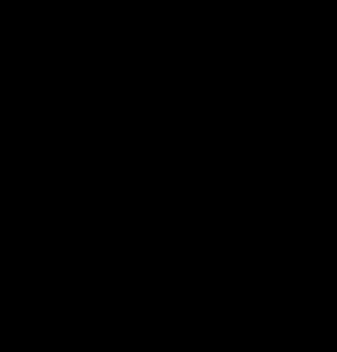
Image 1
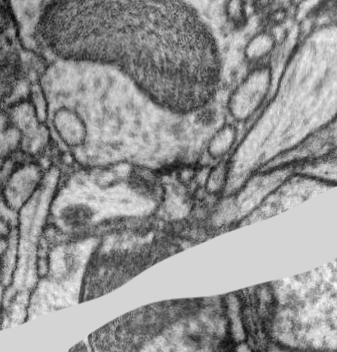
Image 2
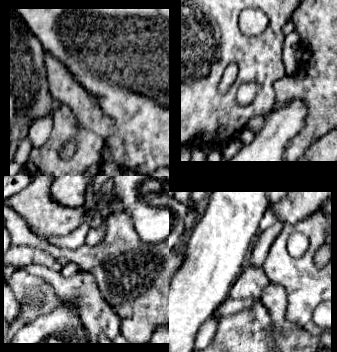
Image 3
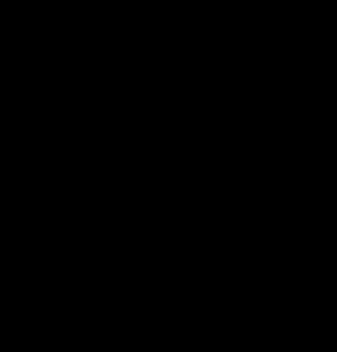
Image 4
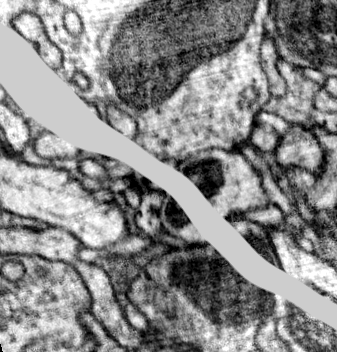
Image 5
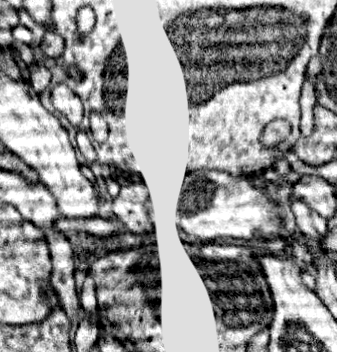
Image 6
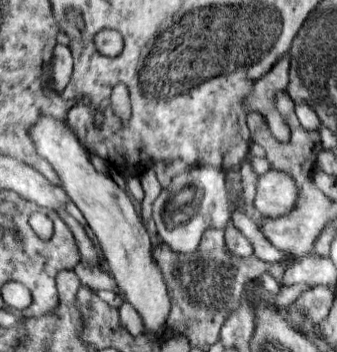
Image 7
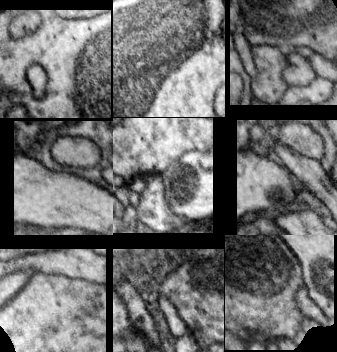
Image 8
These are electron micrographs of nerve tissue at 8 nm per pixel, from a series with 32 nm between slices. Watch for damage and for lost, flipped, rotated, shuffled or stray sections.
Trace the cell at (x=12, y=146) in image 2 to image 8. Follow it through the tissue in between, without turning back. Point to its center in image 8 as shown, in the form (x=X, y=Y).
(x=300, y=72)

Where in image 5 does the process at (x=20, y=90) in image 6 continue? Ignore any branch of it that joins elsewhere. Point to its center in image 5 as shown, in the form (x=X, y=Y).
(x=32, y=193)

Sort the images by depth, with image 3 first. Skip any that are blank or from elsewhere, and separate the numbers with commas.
3, 7, 5, 6, 8, 2

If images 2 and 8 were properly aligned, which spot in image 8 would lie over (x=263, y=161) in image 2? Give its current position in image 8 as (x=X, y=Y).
(x=86, y=224)

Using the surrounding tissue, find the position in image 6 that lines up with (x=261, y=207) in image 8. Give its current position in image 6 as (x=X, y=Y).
(x=239, y=237)

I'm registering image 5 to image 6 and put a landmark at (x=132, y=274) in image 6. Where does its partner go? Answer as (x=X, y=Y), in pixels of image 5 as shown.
(x=171, y=285)

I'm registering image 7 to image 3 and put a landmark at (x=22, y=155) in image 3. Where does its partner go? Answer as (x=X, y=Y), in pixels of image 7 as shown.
(x=325, y=137)

